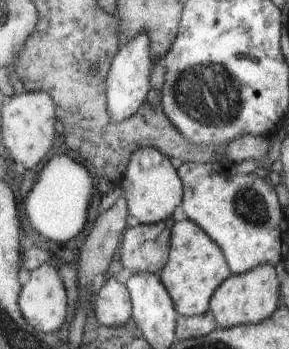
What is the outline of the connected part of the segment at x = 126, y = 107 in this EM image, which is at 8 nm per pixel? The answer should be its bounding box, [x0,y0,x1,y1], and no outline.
[106,32,154,122]

